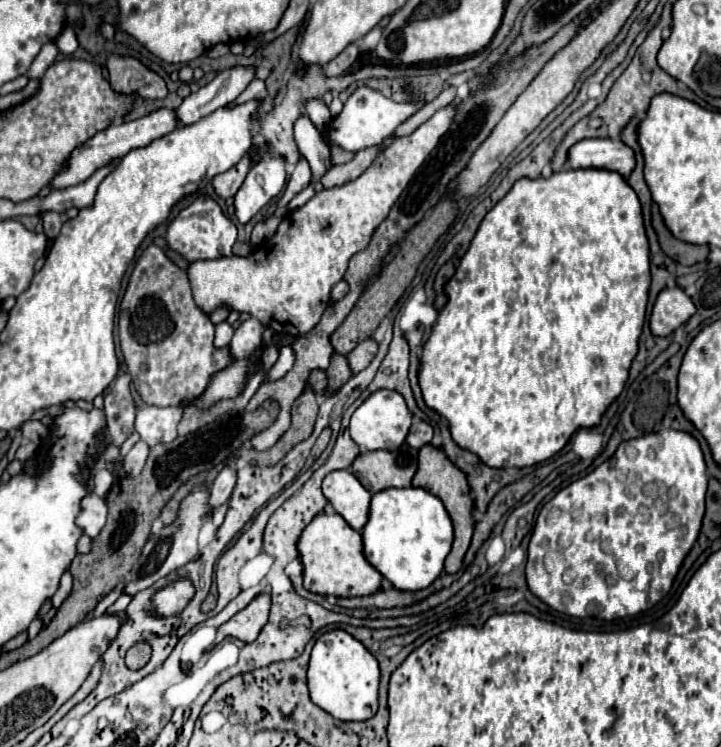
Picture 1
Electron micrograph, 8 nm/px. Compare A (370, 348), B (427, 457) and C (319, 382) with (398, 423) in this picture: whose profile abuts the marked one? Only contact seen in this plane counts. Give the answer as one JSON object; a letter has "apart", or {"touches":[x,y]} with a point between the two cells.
{"A":"apart","B":"apart","C":"apart"}

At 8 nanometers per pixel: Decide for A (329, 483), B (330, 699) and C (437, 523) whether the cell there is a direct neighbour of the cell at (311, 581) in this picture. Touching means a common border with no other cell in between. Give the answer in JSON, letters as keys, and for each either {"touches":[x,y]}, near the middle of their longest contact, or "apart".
{"A":{"touches":[346,522]},"B":"apart","C":{"touches":[366,558]}}

